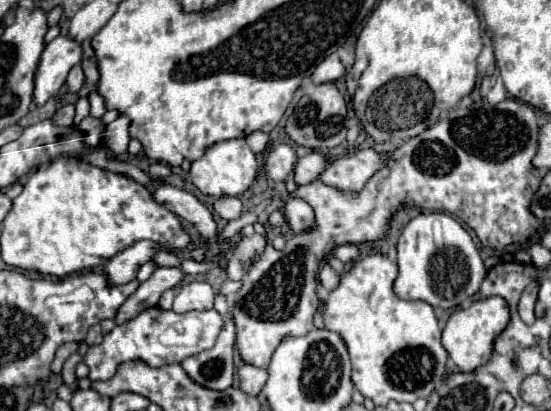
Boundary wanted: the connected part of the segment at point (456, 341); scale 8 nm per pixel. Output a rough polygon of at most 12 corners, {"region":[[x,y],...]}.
{"region":[[505,298],[455,310],[443,346],[463,372],[491,358],[511,320]]}

